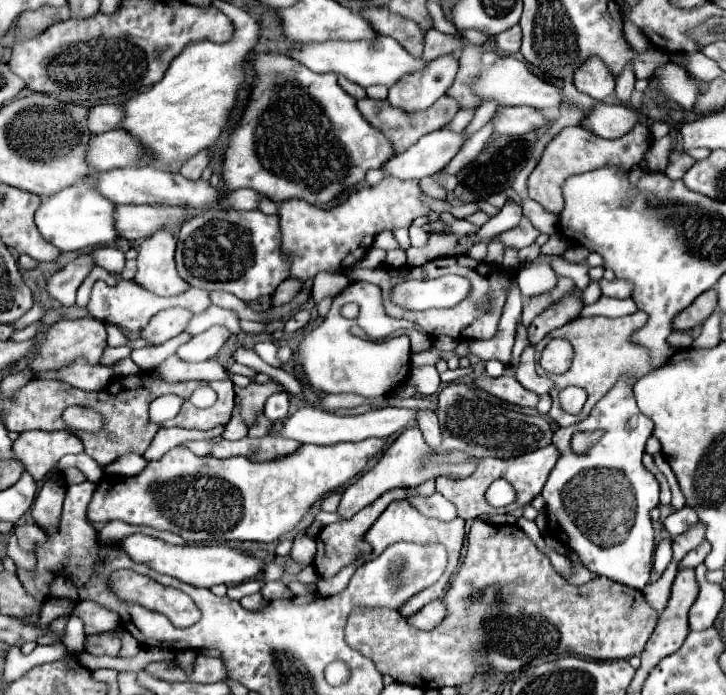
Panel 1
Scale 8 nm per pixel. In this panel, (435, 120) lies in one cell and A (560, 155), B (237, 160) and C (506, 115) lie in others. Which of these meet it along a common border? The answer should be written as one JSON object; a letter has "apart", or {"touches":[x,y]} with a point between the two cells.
{"A":"apart","B":{"touches":[375,127]},"C":"apart"}

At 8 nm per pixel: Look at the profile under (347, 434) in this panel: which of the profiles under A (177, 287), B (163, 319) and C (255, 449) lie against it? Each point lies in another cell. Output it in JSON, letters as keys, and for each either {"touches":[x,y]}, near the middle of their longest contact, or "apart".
{"A":"apart","B":"apart","C":{"touches":[289,438]}}

